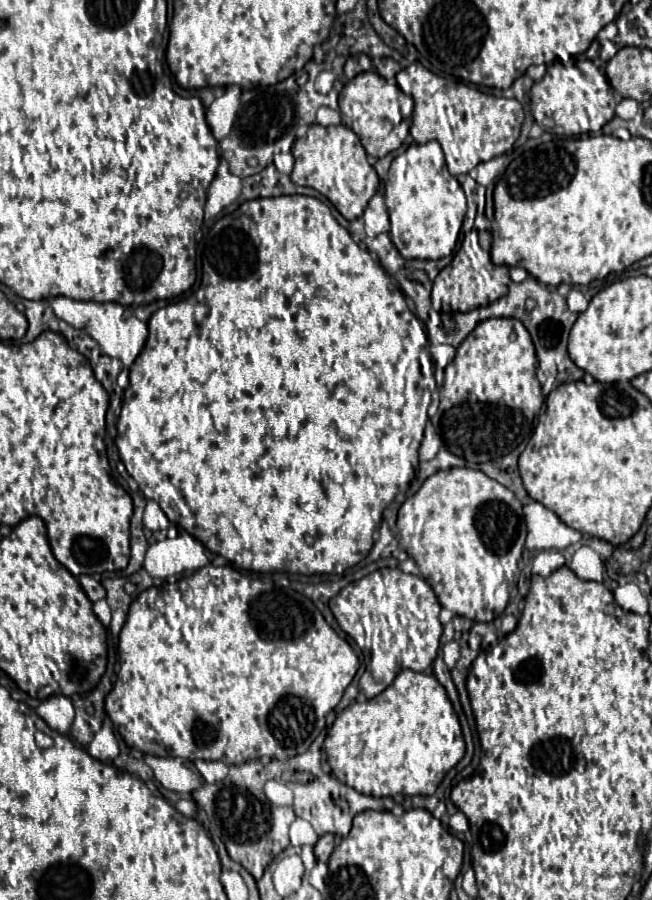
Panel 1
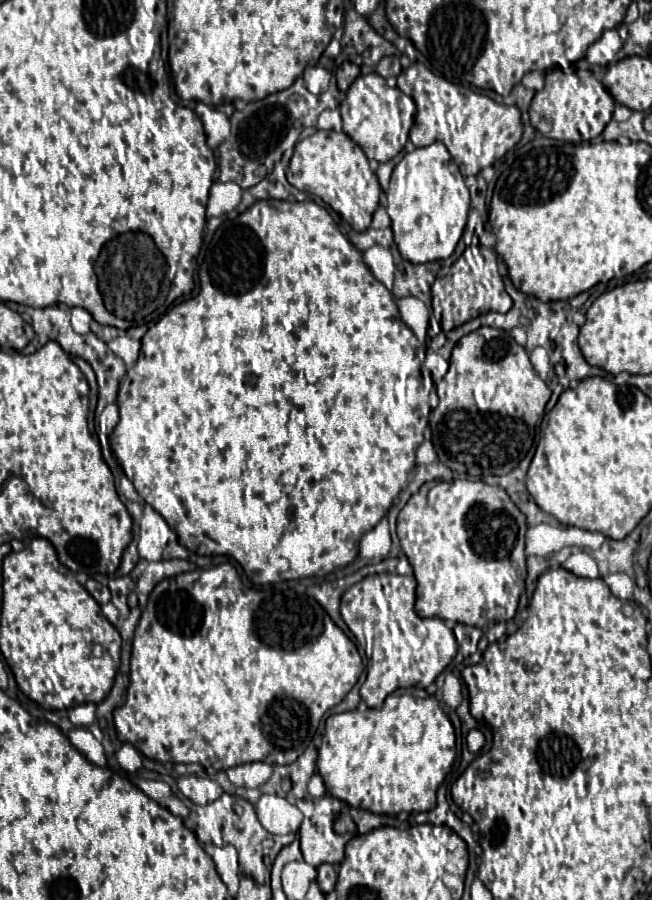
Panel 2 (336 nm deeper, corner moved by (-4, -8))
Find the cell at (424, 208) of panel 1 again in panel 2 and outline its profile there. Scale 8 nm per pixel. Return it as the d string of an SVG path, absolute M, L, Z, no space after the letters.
M437 141L429 147L405 153L393 169L391 185L385 195L391 229L403 259L429 263L447 259L455 251L467 223L469 189L443 143Z

